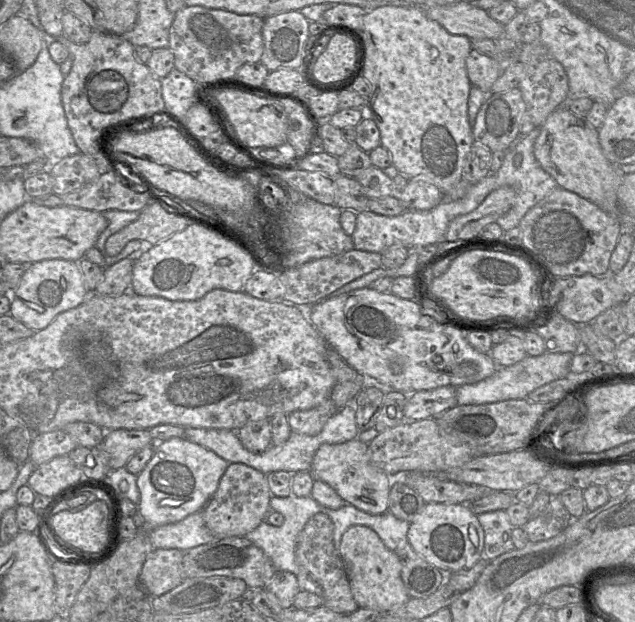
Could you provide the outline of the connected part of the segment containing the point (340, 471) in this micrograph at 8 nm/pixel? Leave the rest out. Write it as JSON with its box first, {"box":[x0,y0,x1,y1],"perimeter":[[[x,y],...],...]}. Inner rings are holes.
{"box":[312,438,393,514],"perimeter":[[[358,438],[339,444],[322,444],[316,451],[312,474],[329,484],[346,502],[370,514],[388,511],[388,497],[393,478],[375,467],[369,459],[368,444]]]}

